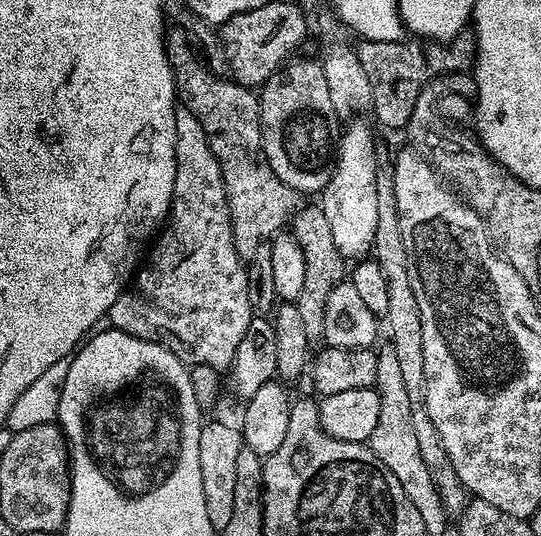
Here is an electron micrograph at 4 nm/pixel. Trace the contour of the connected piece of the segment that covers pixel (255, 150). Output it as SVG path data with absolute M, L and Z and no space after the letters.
M186 32L166 33L166 53L170 69L174 75L174 91L181 107L186 108L204 126L204 134L208 134L208 146L212 146L212 154L216 154L216 162L220 162L220 174L224 178L228 208L232 218L232 240L236 252L243 262L256 258L256 250L262 244L278 235L291 223L292 217L299 207L300 196L290 188L268 166L268 158L262 145L262 105L259 97L243 84L235 84L233 79L221 80L206 69L204 61L198 57L196 49L190 45L190 36Z

